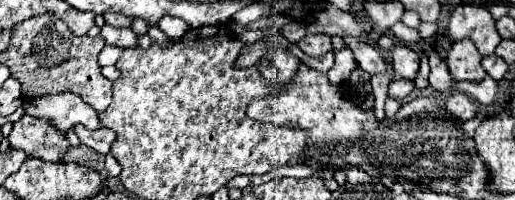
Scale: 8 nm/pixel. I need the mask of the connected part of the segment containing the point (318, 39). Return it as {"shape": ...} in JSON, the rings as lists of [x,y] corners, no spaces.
{"shape":[[[311,35],[311,37],[305,37],[303,41],[299,41],[297,45],[301,47],[303,53],[307,53],[311,57],[321,57],[321,55],[333,51],[333,43],[331,43],[329,35]]]}

